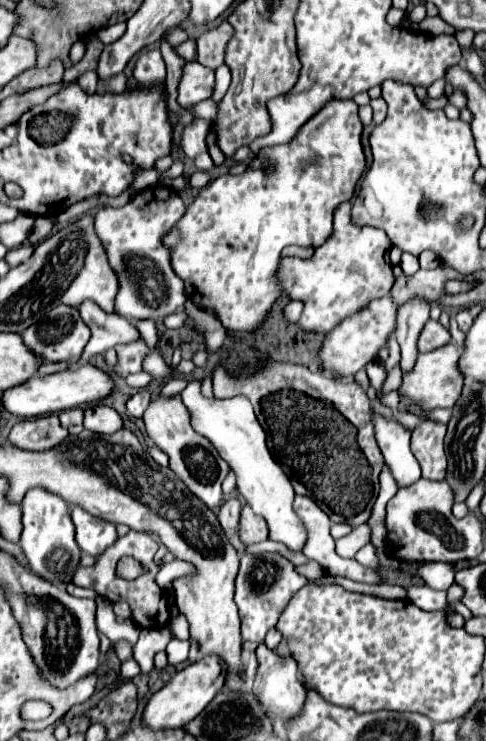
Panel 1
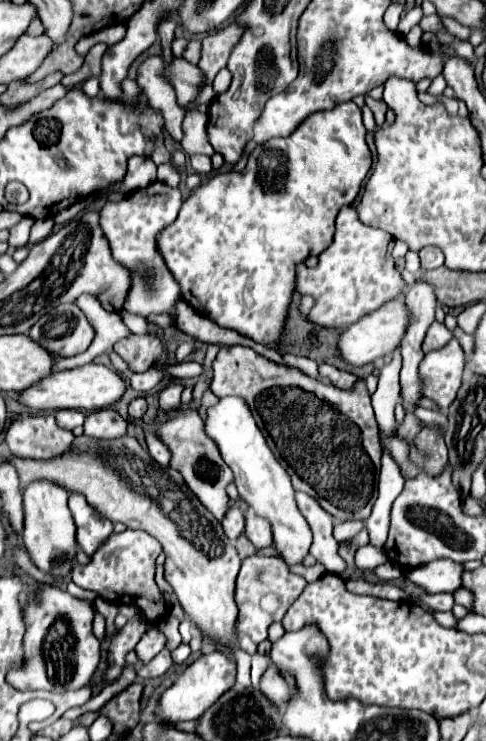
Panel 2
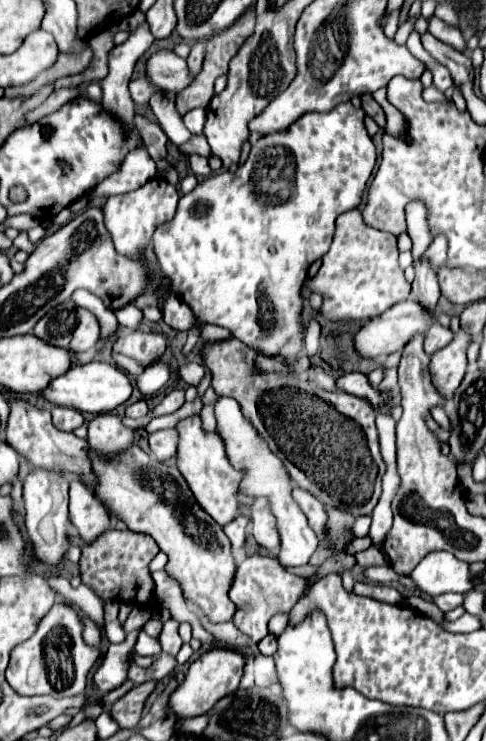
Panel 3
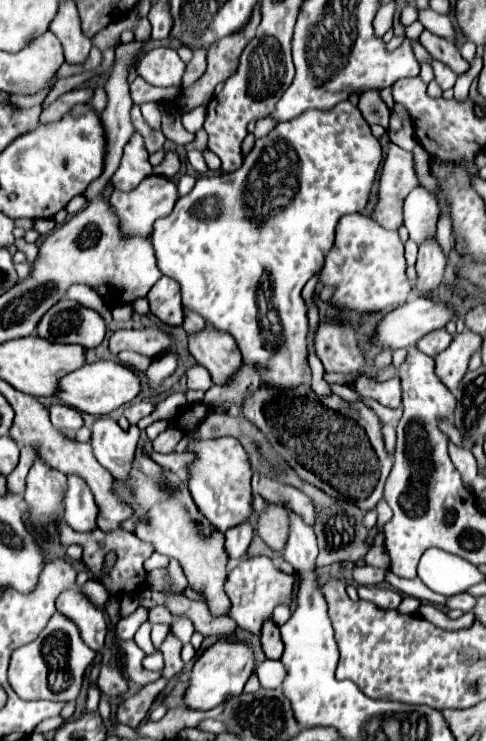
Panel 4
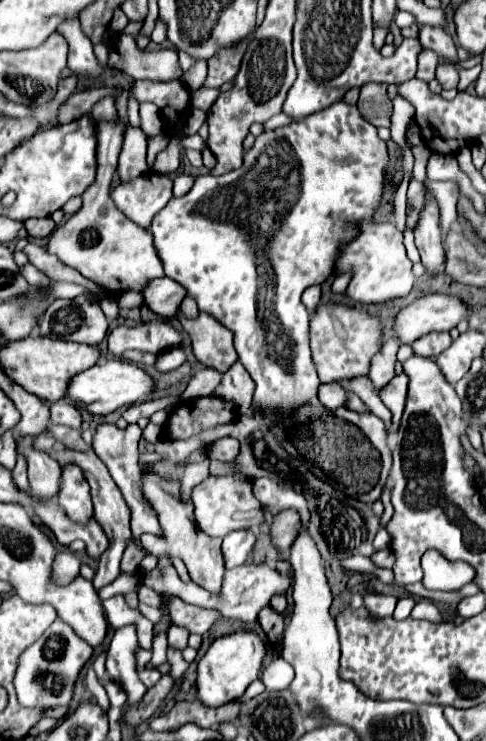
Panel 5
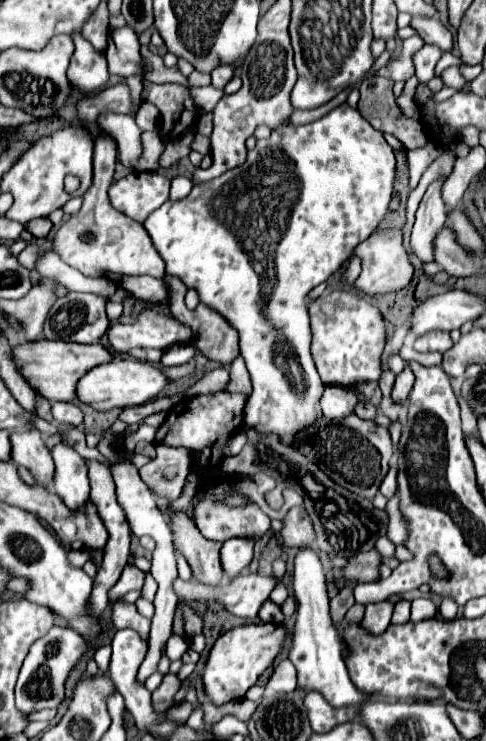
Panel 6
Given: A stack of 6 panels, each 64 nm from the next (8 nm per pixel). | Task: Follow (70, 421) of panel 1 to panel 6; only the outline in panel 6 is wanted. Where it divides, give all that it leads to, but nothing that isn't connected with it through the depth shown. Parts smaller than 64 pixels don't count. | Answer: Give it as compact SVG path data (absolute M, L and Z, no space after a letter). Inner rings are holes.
M52 402L52 416L56 422L78 426L82 422L82 410L76 402Z

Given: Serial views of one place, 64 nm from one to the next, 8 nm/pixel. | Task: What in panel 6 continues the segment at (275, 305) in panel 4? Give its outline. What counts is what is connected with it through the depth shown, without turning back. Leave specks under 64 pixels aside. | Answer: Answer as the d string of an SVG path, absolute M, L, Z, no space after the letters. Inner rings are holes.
M340 104L338 108L328 112L324 118L314 120L310 124L274 130L268 140L258 140L256 148L248 152L248 158L242 166L224 172L222 176L218 176L216 180L210 180L208 184L194 186L192 192L184 200L178 200L178 202L168 200L158 210L154 210L142 224L144 230L148 232L154 248L158 250L158 254L162 256L162 260L166 264L166 274L178 276L188 288L196 288L196 292L200 294L200 302L218 310L238 330L240 354L246 360L246 368L250 372L252 386L254 386L254 390L248 398L248 404L244 408L244 424L254 428L256 432L278 436L280 444L284 444L284 446L298 448L302 444L300 434L306 432L306 428L312 426L320 418L320 398L324 392L324 384L322 384L322 380L316 372L316 366L312 362L312 356L310 356L312 332L310 332L310 322L308 322L306 296L314 286L328 280L328 276L332 272L336 272L354 254L354 248L360 242L364 242L378 228L378 224L386 218L388 204L390 204L392 192L394 192L394 178L396 178L394 150L388 146L382 132L376 132L376 128L372 128L372 124L368 124L368 120L364 120L364 116L360 116L360 112L356 108L352 108L348 104Z

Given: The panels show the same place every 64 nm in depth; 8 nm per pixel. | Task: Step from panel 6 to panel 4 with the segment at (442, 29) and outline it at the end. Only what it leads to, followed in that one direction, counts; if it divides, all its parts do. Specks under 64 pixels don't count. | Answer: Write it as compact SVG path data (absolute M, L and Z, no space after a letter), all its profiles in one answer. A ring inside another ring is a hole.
M424 30L420 34L418 42L430 52L432 58L448 64L456 74L462 74L462 72L466 72L470 68L470 64L460 56L460 52L458 52L458 48L454 46L452 40L446 40L442 36L436 36L436 34Z

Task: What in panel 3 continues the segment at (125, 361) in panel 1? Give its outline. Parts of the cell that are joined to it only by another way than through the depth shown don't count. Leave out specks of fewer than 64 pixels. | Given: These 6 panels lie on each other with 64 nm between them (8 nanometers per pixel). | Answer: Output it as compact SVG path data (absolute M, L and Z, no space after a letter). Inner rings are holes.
M132 330L128 336L118 336L112 352L122 352L126 356L132 356L136 360L140 360L144 366L150 366L152 362L158 360L158 356L162 356L166 350L166 338L154 332L140 332L140 330Z

